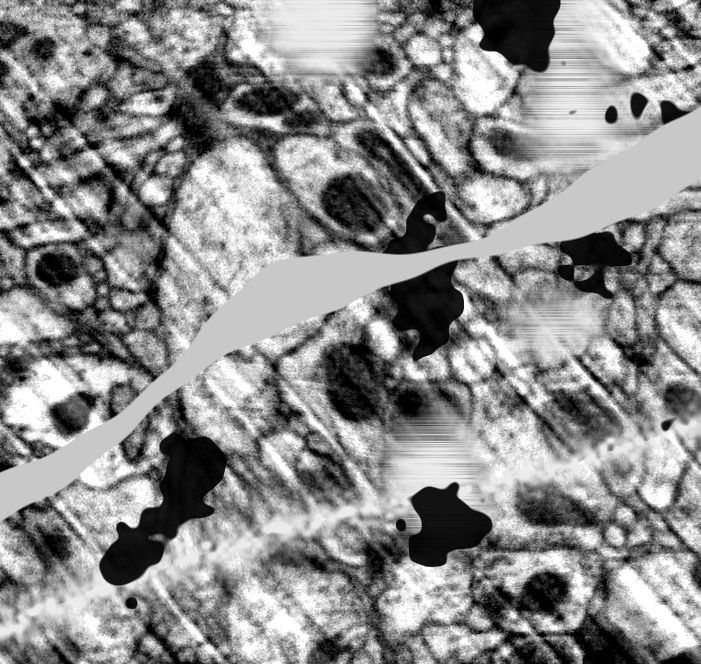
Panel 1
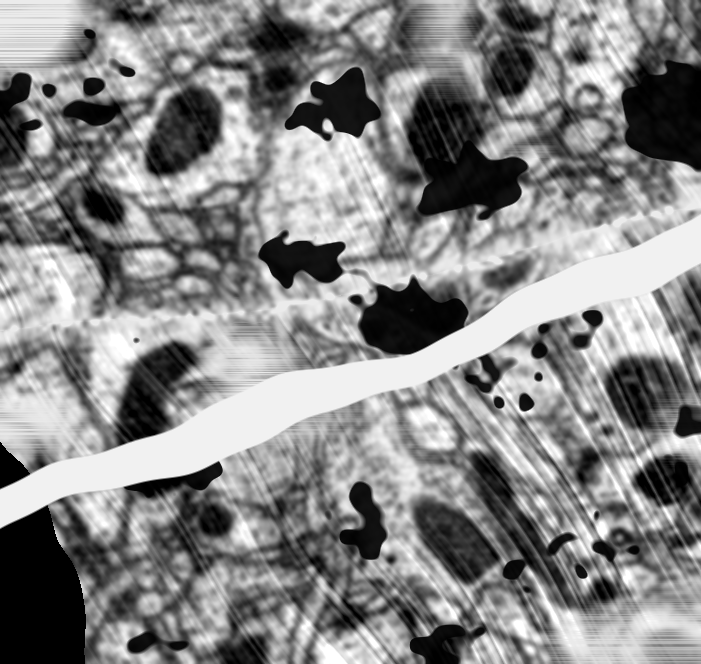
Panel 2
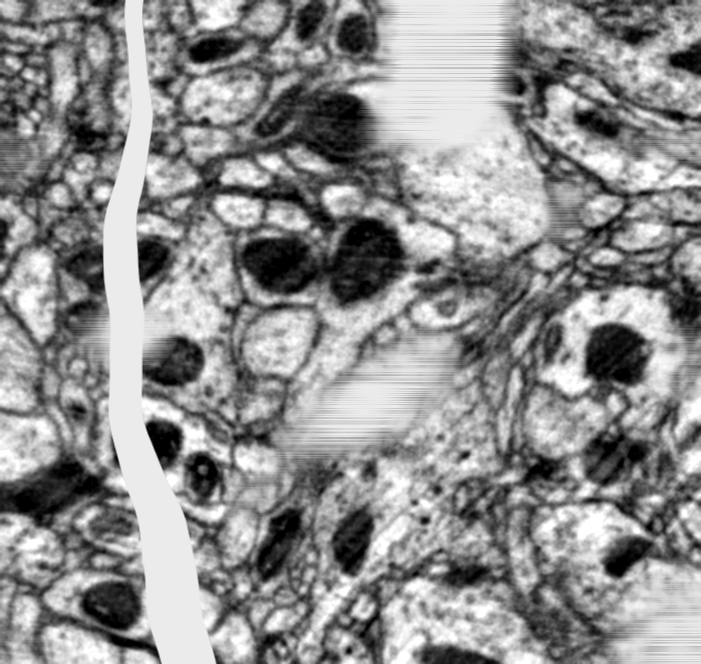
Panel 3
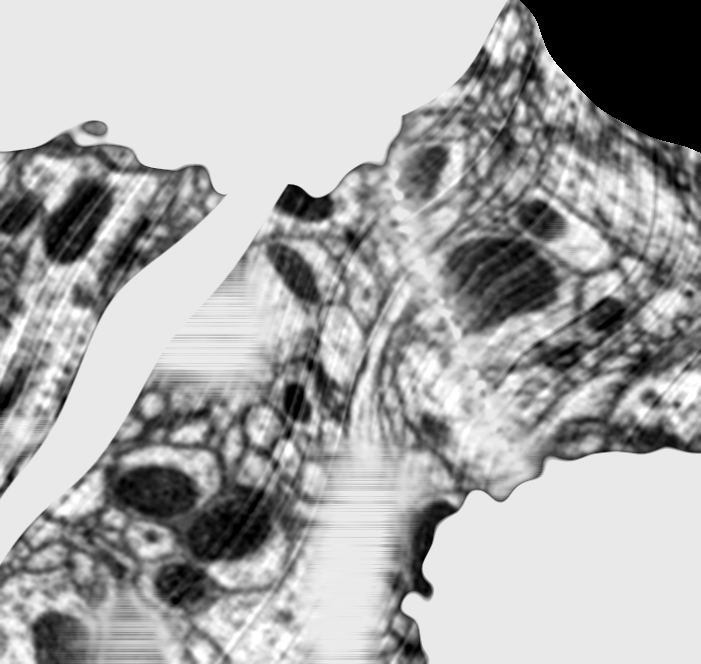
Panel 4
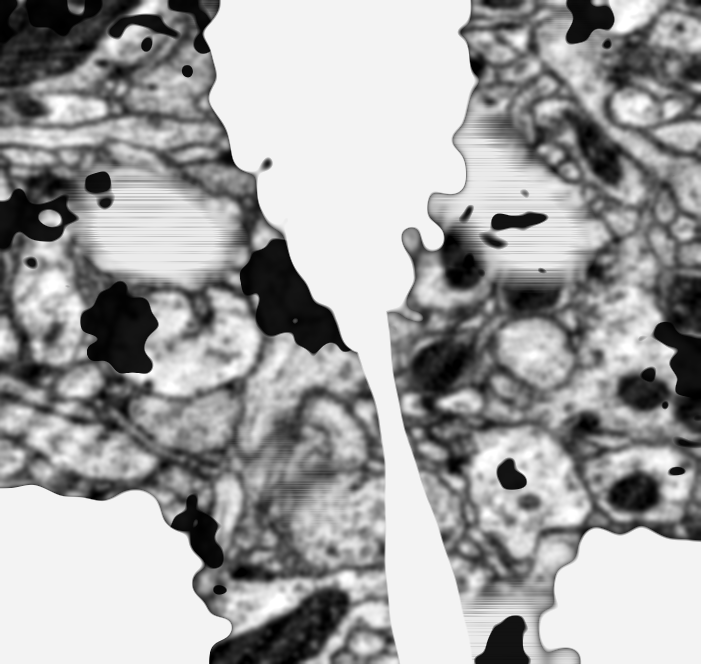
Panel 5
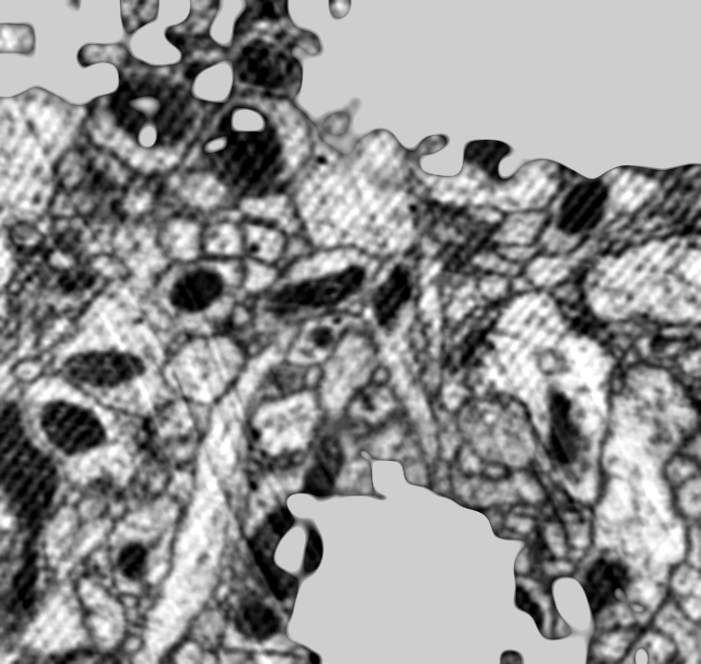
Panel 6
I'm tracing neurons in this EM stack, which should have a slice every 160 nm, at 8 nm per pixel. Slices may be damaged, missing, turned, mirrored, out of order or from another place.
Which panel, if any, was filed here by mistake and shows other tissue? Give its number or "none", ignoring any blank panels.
none

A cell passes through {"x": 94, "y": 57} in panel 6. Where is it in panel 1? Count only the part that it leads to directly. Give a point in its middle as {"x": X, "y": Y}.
{"x": 489, "y": 56}

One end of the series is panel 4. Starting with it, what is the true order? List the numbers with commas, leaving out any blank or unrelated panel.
4, 6, 2, 3, 1, 5

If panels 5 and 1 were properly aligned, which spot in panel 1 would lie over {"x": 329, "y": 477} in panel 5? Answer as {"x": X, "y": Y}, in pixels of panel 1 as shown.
{"x": 269, "y": 574}

